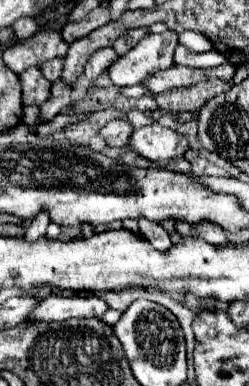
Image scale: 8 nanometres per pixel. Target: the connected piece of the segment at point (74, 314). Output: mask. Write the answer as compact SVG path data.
M51 294L37 302L33 316L27 322L63 322L67 318L101 318L107 310L105 300L89 296L59 296Z

